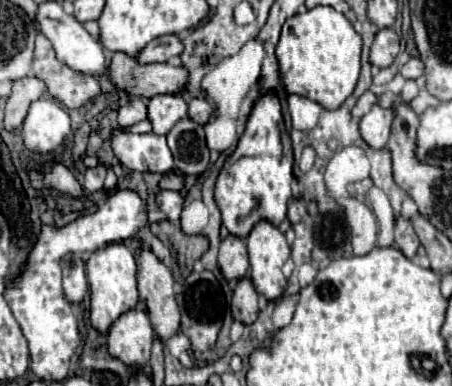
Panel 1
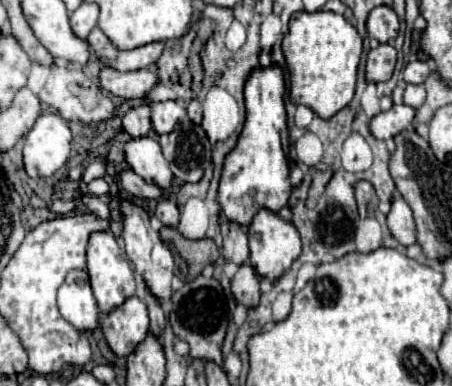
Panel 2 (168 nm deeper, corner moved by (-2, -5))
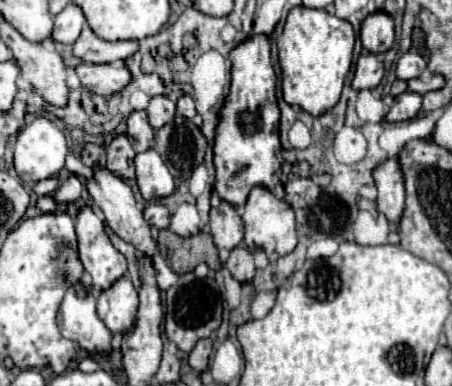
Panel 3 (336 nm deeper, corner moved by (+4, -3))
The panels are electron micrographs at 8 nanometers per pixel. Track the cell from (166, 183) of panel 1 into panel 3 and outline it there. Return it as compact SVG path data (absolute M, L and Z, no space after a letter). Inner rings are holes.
M126 133L116 135L108 143L106 157L108 157L106 167L112 173L116 173L118 177L124 177L124 179L134 179L134 157L136 157L136 153L134 153Z

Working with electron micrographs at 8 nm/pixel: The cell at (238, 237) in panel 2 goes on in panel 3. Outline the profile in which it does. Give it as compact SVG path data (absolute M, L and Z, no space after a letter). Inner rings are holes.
M220 201L218 207L210 209L210 229L218 249L234 249L244 239L240 213L232 203L226 201Z

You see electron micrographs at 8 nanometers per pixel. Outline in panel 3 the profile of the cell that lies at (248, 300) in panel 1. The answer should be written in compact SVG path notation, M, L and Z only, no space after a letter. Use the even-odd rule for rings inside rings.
M238 245L230 251L230 257L226 261L226 269L240 281L240 283L246 283L246 281L252 281L254 277L254 259L252 259L252 251L244 245Z

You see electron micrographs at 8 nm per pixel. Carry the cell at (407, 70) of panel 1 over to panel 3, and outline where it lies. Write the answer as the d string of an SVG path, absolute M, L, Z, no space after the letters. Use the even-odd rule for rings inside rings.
M408 51L400 57L400 61L396 65L396 75L398 75L398 79L410 81L414 77L420 77L424 73L424 69L426 69L426 61L418 53Z

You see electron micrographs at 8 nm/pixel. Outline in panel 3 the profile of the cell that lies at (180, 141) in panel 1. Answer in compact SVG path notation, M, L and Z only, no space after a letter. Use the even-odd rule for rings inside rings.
M176 113L170 123L158 129L154 151L158 151L164 165L176 179L188 179L194 167L204 161L206 139L190 119Z

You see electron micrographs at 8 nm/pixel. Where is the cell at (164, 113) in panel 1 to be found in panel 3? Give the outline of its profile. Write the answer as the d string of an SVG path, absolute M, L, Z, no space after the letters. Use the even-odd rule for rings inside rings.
M158 95L158 97L152 97L150 99L150 105L148 105L148 119L150 119L150 125L154 129L160 129L162 125L166 125L174 113L176 113L176 103L164 95Z

